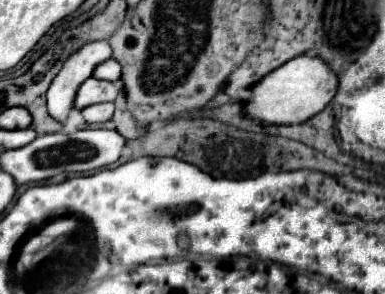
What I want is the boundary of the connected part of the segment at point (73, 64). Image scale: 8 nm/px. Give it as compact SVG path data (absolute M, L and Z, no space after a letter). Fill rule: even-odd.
M89 41L79 51L69 55L63 69L55 75L47 91L47 107L51 117L65 121L67 111L73 107L77 87L91 77L93 69L111 57L107 41Z

